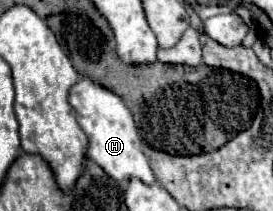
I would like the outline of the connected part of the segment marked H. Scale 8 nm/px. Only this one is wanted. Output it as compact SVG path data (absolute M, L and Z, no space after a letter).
M81 77L69 91L69 103L77 113L77 123L89 139L89 159L95 161L115 183L127 183L131 177L141 179L145 185L155 183L155 175L147 157L141 151L141 135L133 121L131 111L121 97L109 89L95 85L91 79Z

